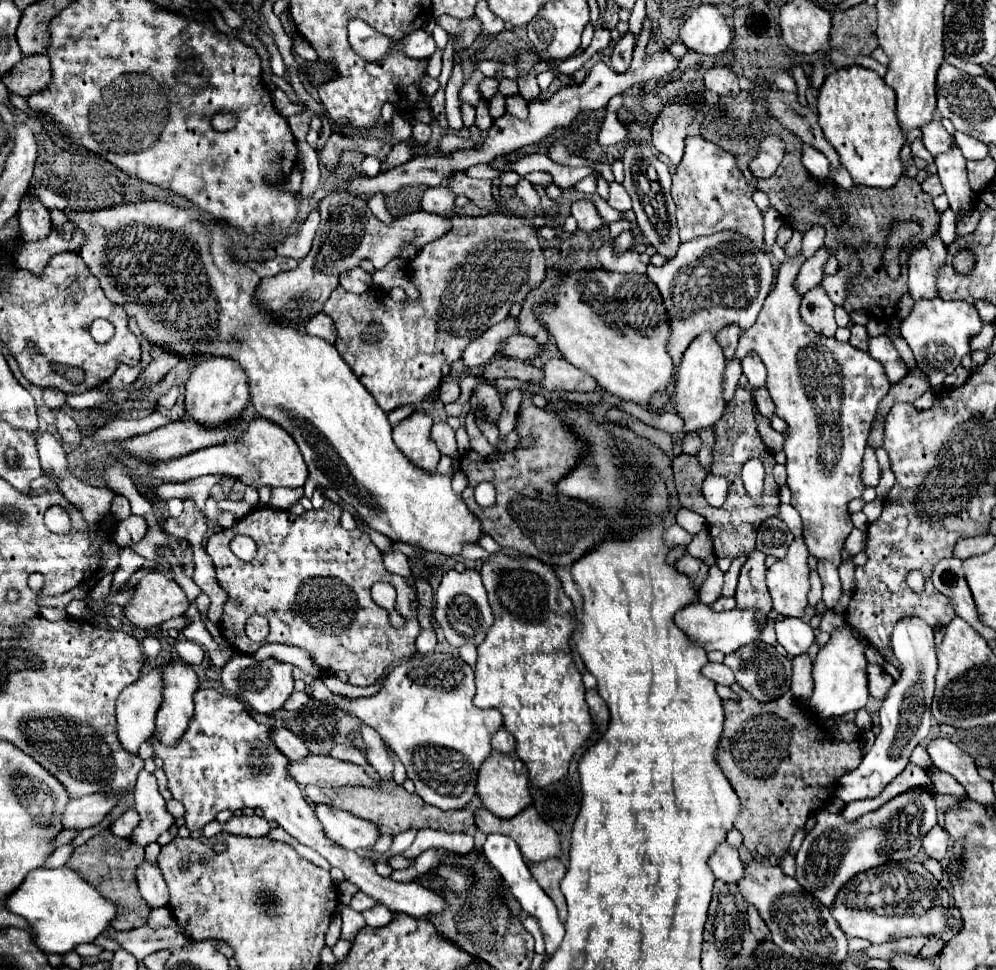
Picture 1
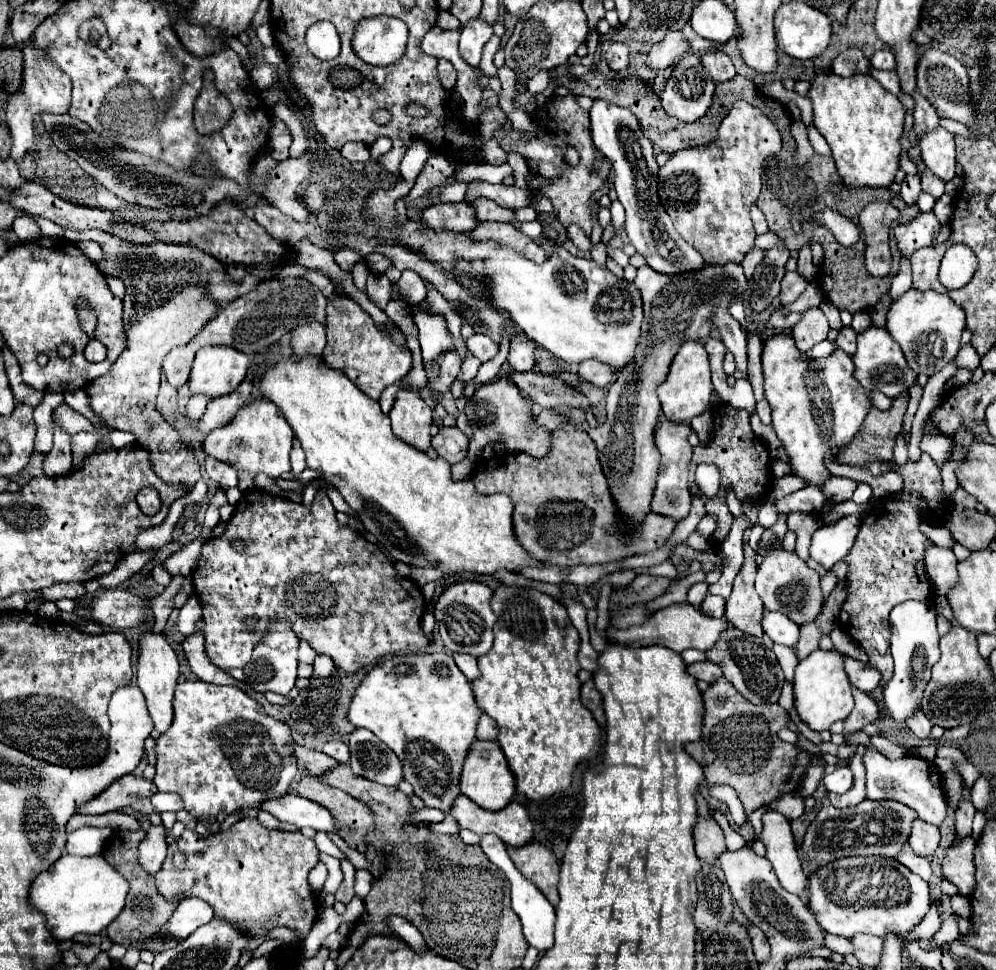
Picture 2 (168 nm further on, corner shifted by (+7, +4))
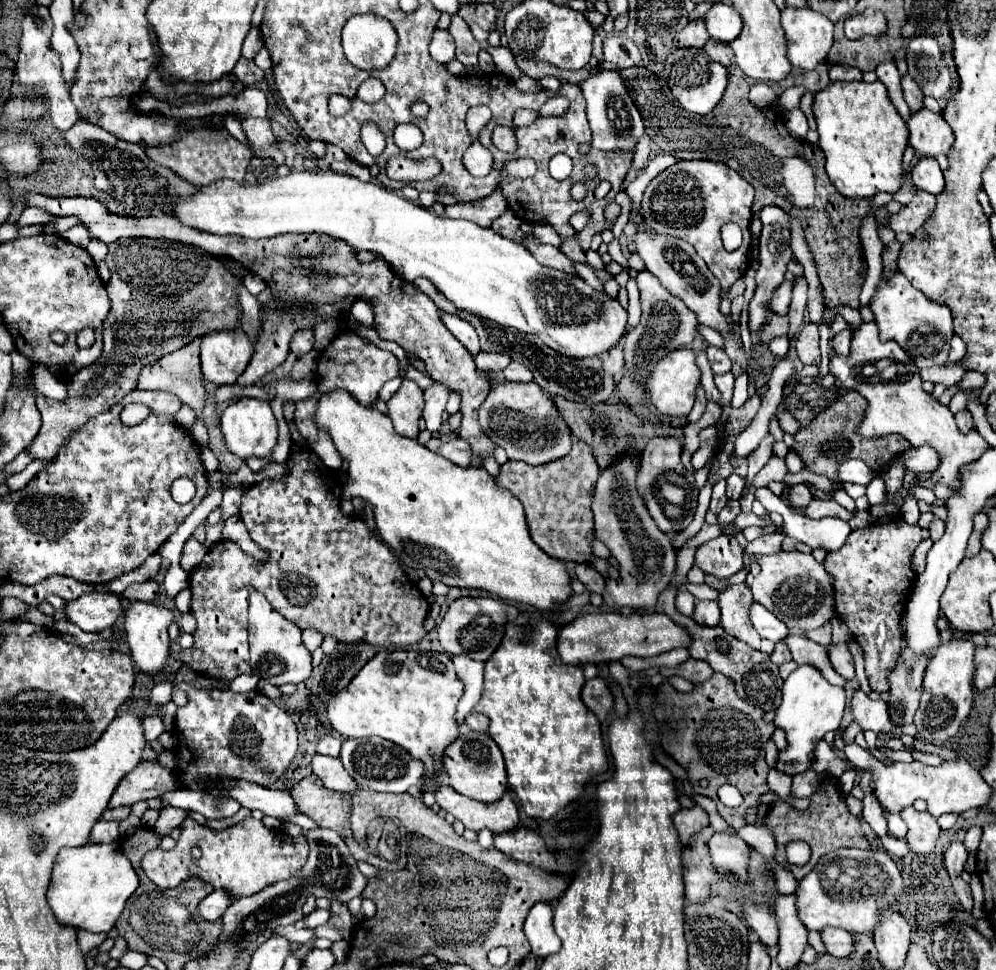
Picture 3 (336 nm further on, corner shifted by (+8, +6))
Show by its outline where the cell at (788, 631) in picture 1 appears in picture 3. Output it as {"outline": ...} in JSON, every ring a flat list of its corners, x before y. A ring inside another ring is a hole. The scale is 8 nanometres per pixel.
{"outline":[[757,602,751,606,751,622,753,622,755,630,759,632,759,636,767,638,771,642,781,642,789,634,789,628,775,614,771,614,765,606,761,606]]}

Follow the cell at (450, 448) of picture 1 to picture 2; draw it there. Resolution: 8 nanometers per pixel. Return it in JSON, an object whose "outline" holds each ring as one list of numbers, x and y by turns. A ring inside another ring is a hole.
{"outline":[[442,426,440,432,432,438,432,448,436,450,436,454,444,460,448,460,450,464,458,464,466,458,468,452,468,438,464,432,460,432,456,426,448,428]]}

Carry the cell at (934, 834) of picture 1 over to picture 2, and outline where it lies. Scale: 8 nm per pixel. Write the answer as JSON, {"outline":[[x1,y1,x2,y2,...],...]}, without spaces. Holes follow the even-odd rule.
{"outline":[[922,820,912,822,912,834,908,838,908,844,918,856,930,858,934,854,934,850,938,848,938,842,940,842,938,826,932,826]]}

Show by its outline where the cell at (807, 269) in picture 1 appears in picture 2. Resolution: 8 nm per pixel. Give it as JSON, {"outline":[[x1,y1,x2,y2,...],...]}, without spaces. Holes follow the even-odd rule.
{"outline":[[786,272,784,280,782,280,782,290,780,290,780,302,792,304,808,286,808,280,804,280,798,272]]}

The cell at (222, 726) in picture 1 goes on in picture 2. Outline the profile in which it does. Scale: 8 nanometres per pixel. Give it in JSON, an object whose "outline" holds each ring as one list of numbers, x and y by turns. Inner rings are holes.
{"outline":[[196,680,196,682,182,682,176,686,176,692,174,692,174,722,172,726,168,728,166,734,162,734,158,740,156,740,156,754,158,754,158,764,156,764,156,776,154,776,154,784,158,786,158,790,166,790,166,792,176,792,182,796,184,800,184,810,190,812,192,816,218,816,220,812,224,814,234,814,236,810,240,808,256,808,260,806,264,800,270,800,270,798,278,798,278,796,284,796,290,782,294,780,294,774,296,774,296,758,292,756,292,730,288,724,260,712,260,704,256,698,252,698,250,694,246,694,244,690,236,688,236,686,216,686,216,684,206,684,202,680]]}

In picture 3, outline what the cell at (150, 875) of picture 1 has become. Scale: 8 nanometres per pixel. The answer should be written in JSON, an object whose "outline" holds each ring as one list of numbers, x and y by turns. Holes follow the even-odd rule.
{"outline":[[165,806,165,808,161,810,161,814,159,814,155,826,153,826,155,834,157,834,157,836,169,834,173,828,181,826,181,822,185,820,185,816,187,816,187,812,183,812,183,810,175,810,175,808,171,808,171,806]]}

